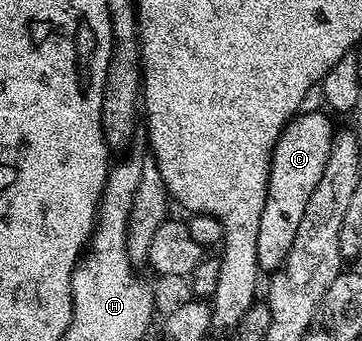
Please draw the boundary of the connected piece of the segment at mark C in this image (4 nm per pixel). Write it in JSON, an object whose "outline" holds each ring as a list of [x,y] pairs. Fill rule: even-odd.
{"outline":[[[308,110],[290,119],[274,145],[264,212],[260,212],[260,232],[256,232],[256,256],[262,272],[273,272],[282,267],[282,261],[292,248],[292,240],[296,240],[296,228],[300,228],[304,208],[308,208],[308,196],[312,196],[316,184],[320,184],[320,176],[324,176],[324,164],[328,164],[334,143],[336,126],[330,123],[331,115]]]}

